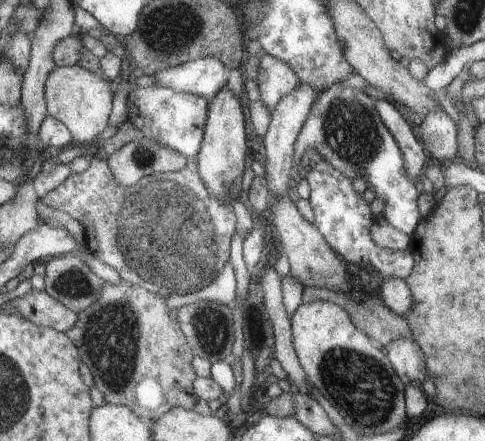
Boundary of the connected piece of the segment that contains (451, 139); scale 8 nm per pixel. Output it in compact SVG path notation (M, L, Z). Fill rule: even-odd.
M442 108L428 113L421 121L420 138L430 160L448 164L458 158L457 124Z

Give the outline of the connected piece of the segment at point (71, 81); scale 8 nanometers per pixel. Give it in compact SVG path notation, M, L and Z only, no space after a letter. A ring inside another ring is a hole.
M68 65L56 67L46 80L45 101L48 116L60 119L64 126L71 130L72 136L76 139L76 145L91 144L82 142L94 138L98 132L102 132L108 126L108 114L112 108L112 100L115 100L114 88L118 86L118 80L112 82L98 74L94 74L80 65Z

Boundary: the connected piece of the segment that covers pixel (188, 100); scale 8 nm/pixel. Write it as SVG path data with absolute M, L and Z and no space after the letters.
M138 87L126 99L127 120L140 126L156 143L171 148L193 161L197 158L205 136L209 104L207 97L180 93L166 87Z

